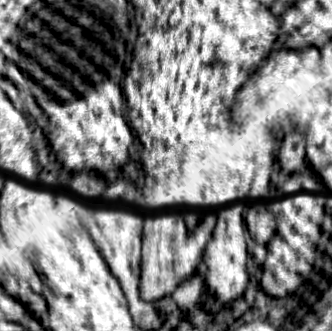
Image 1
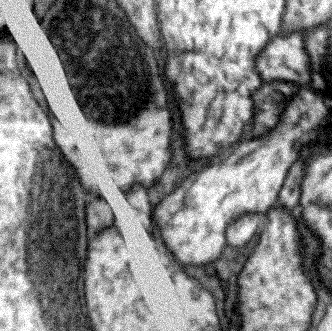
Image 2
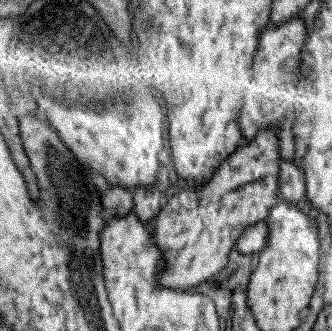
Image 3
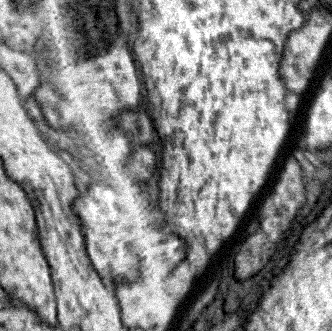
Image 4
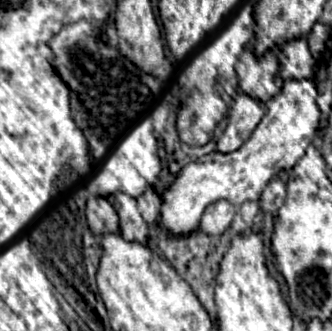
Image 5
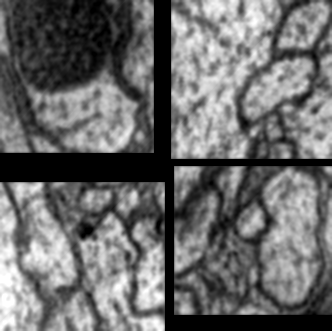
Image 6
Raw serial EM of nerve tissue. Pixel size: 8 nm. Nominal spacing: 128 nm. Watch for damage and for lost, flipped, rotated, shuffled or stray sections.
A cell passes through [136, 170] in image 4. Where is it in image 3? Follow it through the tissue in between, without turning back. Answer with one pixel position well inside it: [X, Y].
[147, 200]

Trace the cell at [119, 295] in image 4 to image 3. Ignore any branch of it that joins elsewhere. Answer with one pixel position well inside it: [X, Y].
[200, 226]

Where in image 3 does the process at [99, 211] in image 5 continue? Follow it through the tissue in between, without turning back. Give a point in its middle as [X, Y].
[119, 202]

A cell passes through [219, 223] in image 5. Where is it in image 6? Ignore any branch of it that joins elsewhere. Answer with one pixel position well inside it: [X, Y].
[251, 224]

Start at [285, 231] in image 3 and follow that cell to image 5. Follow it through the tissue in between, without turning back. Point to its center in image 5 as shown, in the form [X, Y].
[255, 318]

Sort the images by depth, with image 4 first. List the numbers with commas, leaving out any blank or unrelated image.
4, 1, 6, 3, 2, 5

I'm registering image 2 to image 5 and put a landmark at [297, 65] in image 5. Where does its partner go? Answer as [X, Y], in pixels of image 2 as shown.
[315, 68]

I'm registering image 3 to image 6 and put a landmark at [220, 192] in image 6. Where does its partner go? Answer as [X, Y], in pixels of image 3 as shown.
[232, 207]

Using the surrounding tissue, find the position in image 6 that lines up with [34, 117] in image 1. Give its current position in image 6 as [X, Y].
[19, 91]

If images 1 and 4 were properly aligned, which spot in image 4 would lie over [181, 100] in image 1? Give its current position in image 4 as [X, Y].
[207, 73]

